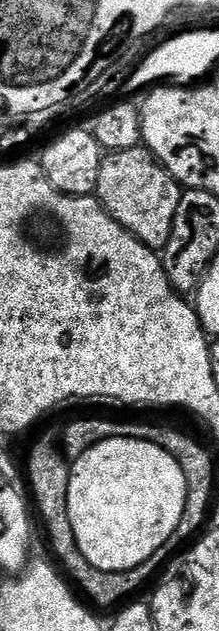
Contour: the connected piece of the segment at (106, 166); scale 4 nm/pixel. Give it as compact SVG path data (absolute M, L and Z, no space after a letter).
M144 147L118 153L106 152L101 158L95 194L97 200L109 216L114 217L133 237L140 238L144 229L153 229L153 234L144 238L148 249L164 250L171 239L175 211L179 207L182 192L182 186L178 185L177 180Z

